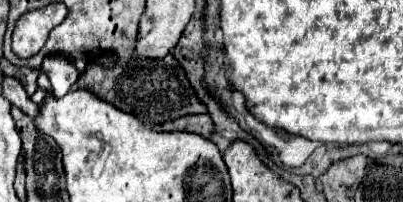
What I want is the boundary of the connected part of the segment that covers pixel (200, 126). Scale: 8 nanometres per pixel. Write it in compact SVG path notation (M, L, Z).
M199 114L199 116L185 116L179 120L171 120L165 124L159 124L155 130L165 130L165 132L175 132L175 130L185 130L185 132L195 132L205 138L211 136L215 130L215 124L209 114Z

